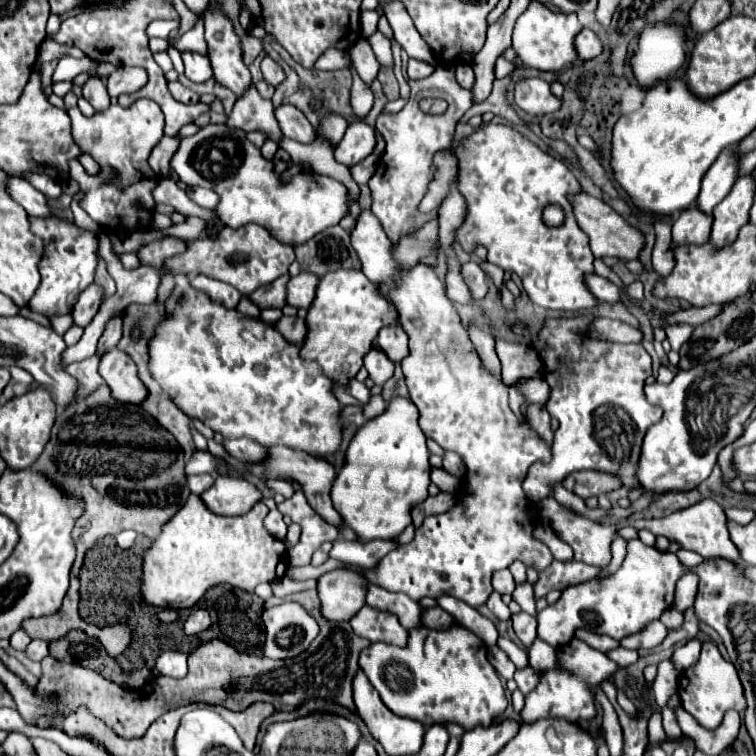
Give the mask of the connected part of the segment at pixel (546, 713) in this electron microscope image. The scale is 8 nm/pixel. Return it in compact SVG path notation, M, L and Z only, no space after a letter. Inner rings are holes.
M573 639L567 645L557 649L557 667L545 669L539 677L537 687L525 695L525 707L521 709L521 719L525 723L533 723L543 717L559 717L573 723L591 721L597 715L595 709L595 687L601 687L603 681L611 681L613 674L618 671L616 664L611 664L605 653L589 647L587 643Z

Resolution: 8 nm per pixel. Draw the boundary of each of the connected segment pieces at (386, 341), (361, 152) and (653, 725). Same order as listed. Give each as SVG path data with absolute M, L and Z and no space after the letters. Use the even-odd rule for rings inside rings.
M383 329L383 331L379 331L377 343L379 343L381 351L383 351L393 363L401 363L403 357L407 357L407 353L409 353L405 331Z
M357 119L347 127L345 137L337 145L335 159L339 163L345 163L351 167L351 165L363 161L367 155L371 155L375 145L377 145L375 127L367 125L363 119Z
M658 712L652 714L648 721L649 742L668 740L662 727L662 715Z

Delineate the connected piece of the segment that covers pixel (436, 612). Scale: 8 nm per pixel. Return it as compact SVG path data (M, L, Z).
M441 607L425 609L421 621L423 621L423 625L425 625L427 629L449 629L451 625L457 625L455 617L449 615L447 611L443 611Z

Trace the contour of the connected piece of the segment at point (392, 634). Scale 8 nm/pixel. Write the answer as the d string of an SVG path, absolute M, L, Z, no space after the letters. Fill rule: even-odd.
M363 605L353 617L351 627L359 637L369 639L371 643L383 641L389 645L407 645L407 629L399 623L399 619L393 613L371 609L369 605Z

